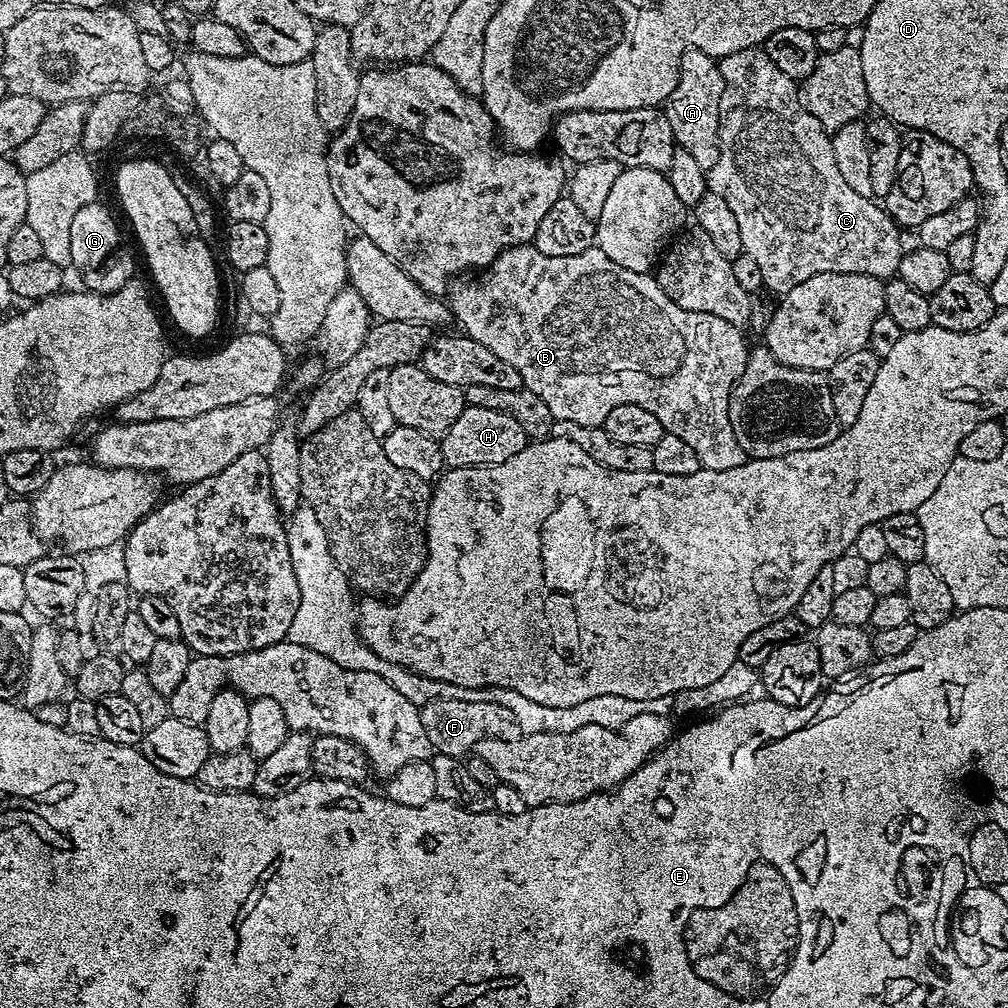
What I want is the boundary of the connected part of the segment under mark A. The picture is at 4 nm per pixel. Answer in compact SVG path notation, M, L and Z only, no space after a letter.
M691 48L680 59L680 77L674 90L668 96L662 111L670 122L672 137L677 145L686 150L702 166L704 173L718 162L720 149L720 127L718 126L718 106L722 102L722 74L715 56L708 56L702 50Z

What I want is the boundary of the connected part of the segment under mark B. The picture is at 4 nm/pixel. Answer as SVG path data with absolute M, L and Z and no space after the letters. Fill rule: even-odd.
M534 246L506 248L497 256L496 261L479 273L480 280L472 280L464 284L456 293L451 293L450 307L455 323L461 324L463 331L470 338L482 342L486 350L494 350L502 362L510 362L514 370L522 378L524 387L530 389L546 406L550 406L553 421L565 420L578 422L578 426L598 428L603 425L606 414L614 410L614 406L633 404L643 406L662 422L665 432L678 434L682 442L692 447L694 454L698 454L701 468L718 470L734 470L745 462L742 446L738 446L738 438L734 438L734 426L730 426L730 410L728 403L732 397L732 387L736 385L744 368L740 364L712 364L710 362L710 324L708 318L714 314L696 312L696 326L700 344L704 344L704 364L698 354L690 360L690 364L626 364L626 342L630 336L654 340L666 340L660 346L668 346L670 356L670 342L678 342L678 350L682 346L682 334L676 330L672 322L672 336L662 336L662 316L666 308L660 308L652 302L652 298L638 298L638 290L630 284L652 284L655 275L646 272L635 272L618 266L618 262L610 262L599 246L586 249L582 254L574 254L570 258L550 258L539 252ZM630 320L638 322L638 328L630 326Z

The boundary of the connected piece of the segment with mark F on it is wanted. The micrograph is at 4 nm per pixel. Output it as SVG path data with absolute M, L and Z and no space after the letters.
M432 700L428 705L420 708L422 730L426 730L429 745L441 756L464 758L475 749L478 742L483 740L501 740L510 742L519 740L521 733L518 725L509 722L508 714L502 710L499 702L491 704L488 700Z

